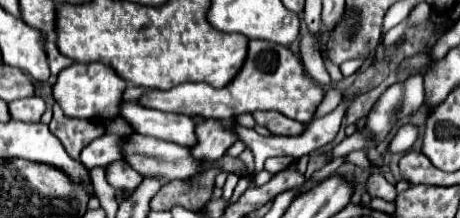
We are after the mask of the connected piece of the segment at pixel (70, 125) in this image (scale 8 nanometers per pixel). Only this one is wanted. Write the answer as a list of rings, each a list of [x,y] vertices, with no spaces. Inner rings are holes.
[[[53,105],[53,121],[49,123],[51,133],[61,141],[67,155],[71,159],[79,159],[79,153],[83,147],[87,147],[93,139],[105,135],[103,121],[91,121],[91,119],[71,119],[67,117],[61,107]]]

